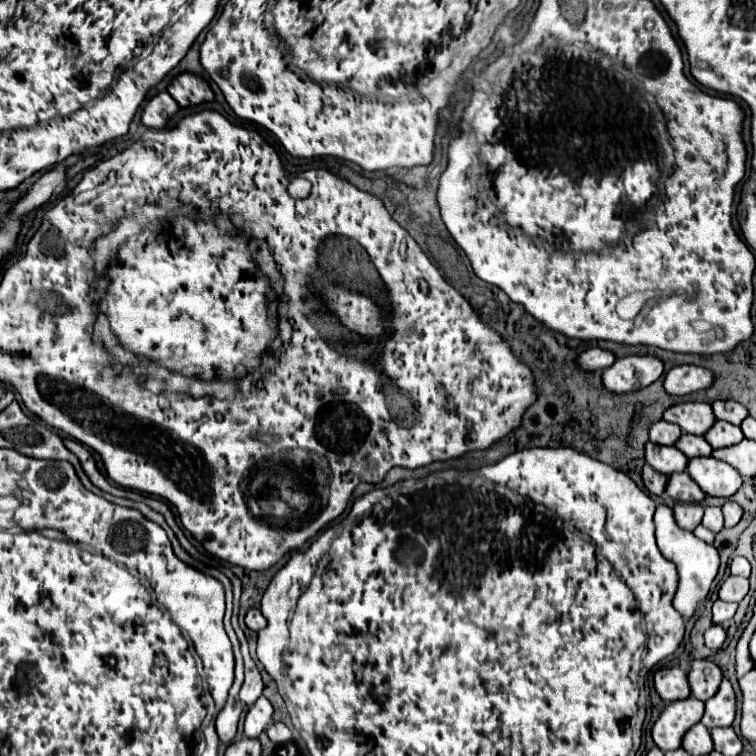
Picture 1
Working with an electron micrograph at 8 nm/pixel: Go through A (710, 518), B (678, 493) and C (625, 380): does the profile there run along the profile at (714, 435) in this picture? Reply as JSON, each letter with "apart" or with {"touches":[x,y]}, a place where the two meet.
{"A":"apart","B":"apart","C":"apart"}

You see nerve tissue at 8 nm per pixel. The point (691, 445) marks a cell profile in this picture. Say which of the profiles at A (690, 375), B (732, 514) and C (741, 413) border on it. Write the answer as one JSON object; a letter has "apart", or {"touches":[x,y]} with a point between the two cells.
{"A":"apart","B":"apart","C":"apart"}

